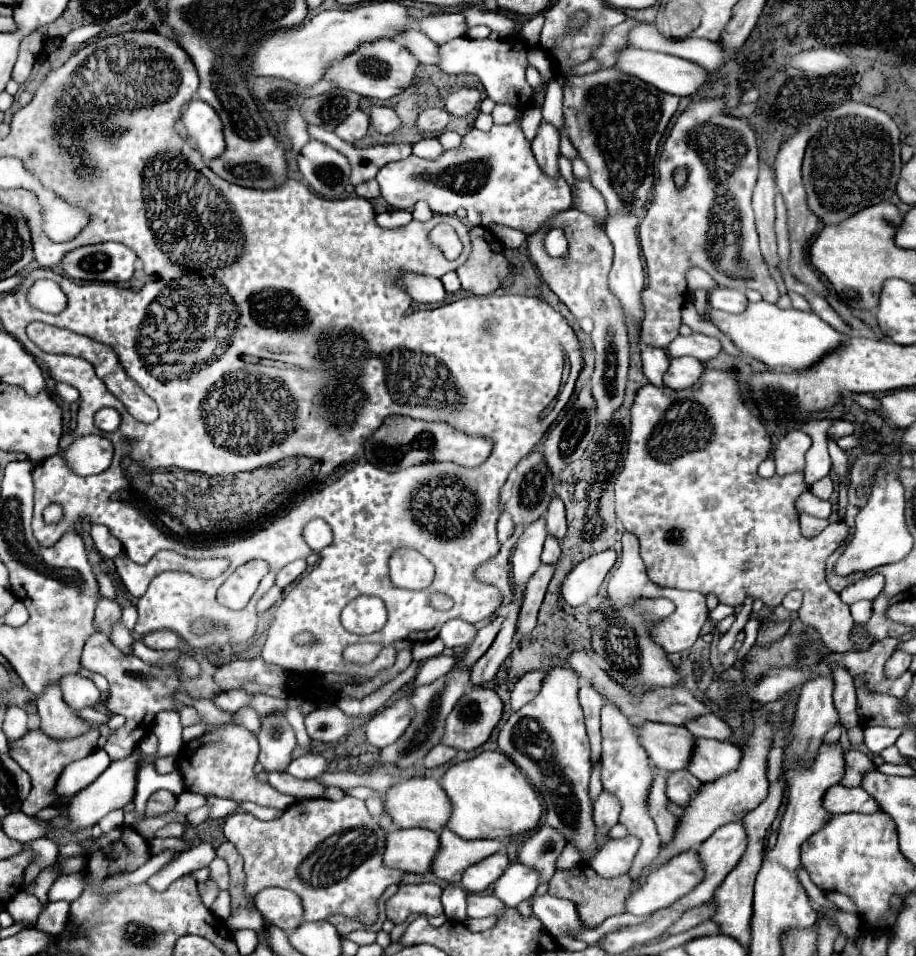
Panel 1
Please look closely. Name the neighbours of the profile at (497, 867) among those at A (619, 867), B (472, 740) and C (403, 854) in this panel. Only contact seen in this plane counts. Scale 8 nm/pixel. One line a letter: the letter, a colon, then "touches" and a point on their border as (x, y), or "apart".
A: apart
B: apart
C: apart

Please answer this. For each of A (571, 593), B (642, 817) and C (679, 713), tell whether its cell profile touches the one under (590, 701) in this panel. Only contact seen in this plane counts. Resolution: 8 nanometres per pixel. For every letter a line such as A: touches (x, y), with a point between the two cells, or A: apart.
A: apart
B: touches (600, 730)
C: touches (594, 688)

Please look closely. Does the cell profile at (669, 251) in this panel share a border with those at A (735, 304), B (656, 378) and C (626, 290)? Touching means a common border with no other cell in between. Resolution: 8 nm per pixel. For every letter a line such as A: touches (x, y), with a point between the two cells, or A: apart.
A: touches (729, 287)
B: touches (654, 346)
C: touches (644, 271)

